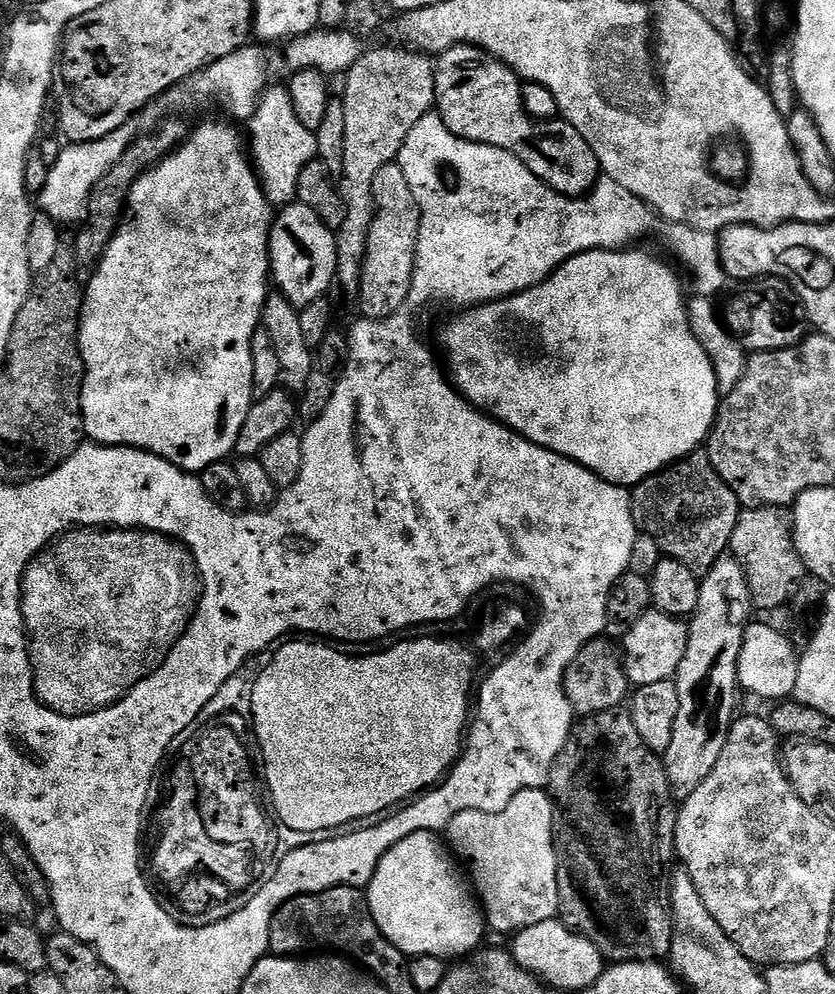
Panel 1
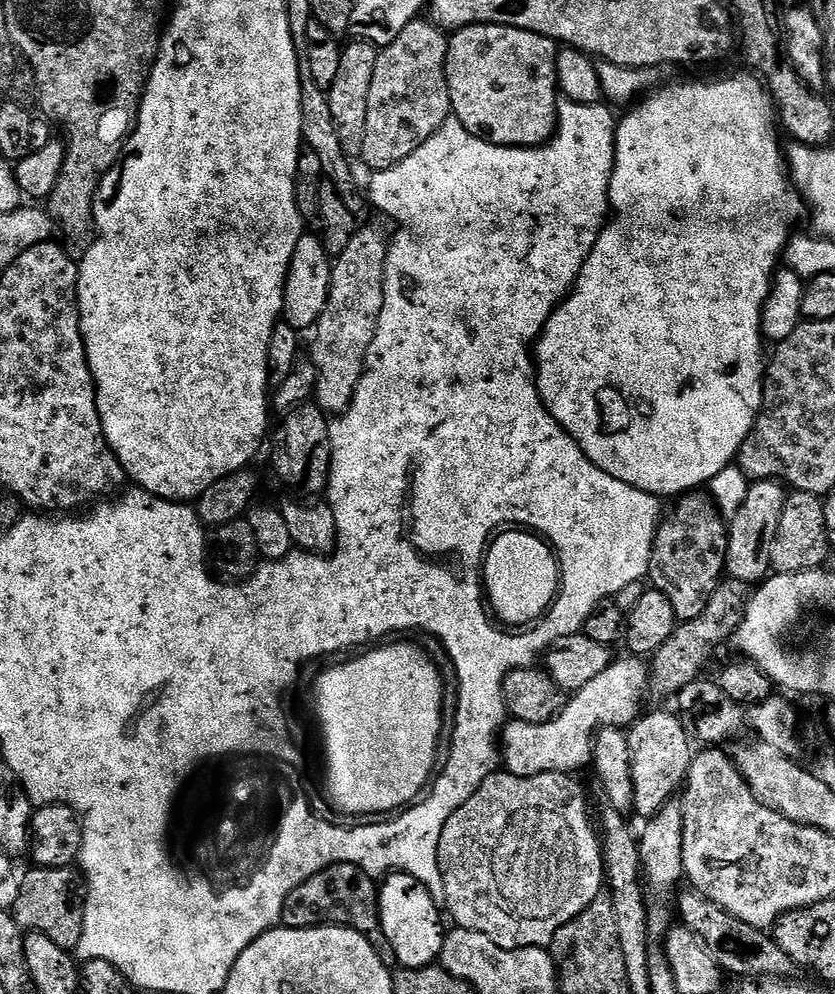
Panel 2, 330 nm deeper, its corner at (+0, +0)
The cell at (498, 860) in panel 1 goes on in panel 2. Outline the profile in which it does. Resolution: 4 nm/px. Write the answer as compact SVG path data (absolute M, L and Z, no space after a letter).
M497 770L497 771L495 771L495 772L493 772L493 774L492 774L492 776L491 776L491 777L490 777L490 778L486 778L486 782L482 782L482 786L478 786L478 790L474 790L474 791L473 791L473 792L472 792L472 797L470 797L470 799L469 799L469 800L467 800L467 802L465 802L465 804L463 804L463 805L462 805L462 806L458 806L458 810L454 810L454 814L450 814L450 818L449 818L449 819L448 819L448 821L447 821L447 822L446 822L446 826L445 826L445 827L444 827L444 829L443 829L443 830L442 830L442 838L441 838L441 839L440 839L440 841L439 841L439 842L438 842L438 866L439 866L439 867L440 867L440 881L441 881L441 882L442 882L442 886L443 886L443 887L444 887L444 898L443 898L443 901L442 901L442 904L443 904L443 907L444 907L444 908L445 908L445 909L446 909L446 912L447 912L447 908L446 908L446 907L448 907L448 912L449 912L449 914L450 914L450 915L452 915L452 920L453 920L453 921L452 921L452 922L451 922L451 923L452 923L452 924L453 924L453 925L455 925L455 927L458 927L458 928L465 928L465 929L466 929L466 930L470 930L470 931L471 931L471 932L477 932L477 933L478 933L478 934L486 934L486 938L490 938L490 942L494 942L494 946L498 946L498 947L499 947L499 948L505 948L505 949L506 949L506 950L510 950L510 951L511 951L511 952L513 952L513 951L514 951L514 950L518 950L518 949L519 949L519 948L548 948L548 947L549 947L549 945L551 945L551 942L552 942L552 939L553 939L553 938L554 938L554 934L558 934L558 930L562 930L562 926L566 926L566 922L570 922L570 921L571 921L571 920L573 920L573 918L574 918L574 917L575 917L575 916L577 916L577 915L578 915L578 914L582 914L582 910L586 910L586 909L587 909L587 908L588 908L588 907L589 907L589 906L590 906L590 902L594 902L594 898L595 898L595 897L596 897L596 896L598 896L598 895L601 895L601 892L602 892L602 889L603 889L603 888L604 888L604 887L605 887L605 884L606 884L606 879L605 879L605 866L604 866L604 858L603 858L603 850L602 850L602 848L601 848L601 837L600 837L600 836L599 836L599 835L598 835L598 832L597 832L597 829L596 829L596 828L595 828L595 827L594 827L594 820L593 820L593 817L592 817L592 820L591 820L591 818L590 818L590 817L588 817L588 800L587 800L587 798L586 798L586 797L584 797L584 788L583 788L583 786L582 786L582 785L580 785L580 784L579 784L579 782L578 782L578 781L576 781L576 779L577 779L577 777L576 777L576 776L575 776L575 775L572 775L572 774L569 774L569 773L566 773L566 772L551 772L551 773L550 773L550 774L538 774L538 775L537 775L537 776L515 776L515 775L514 775L514 774L510 774L510 773L509 773L509 772L507 772L507 771L506 771L506 770Z

